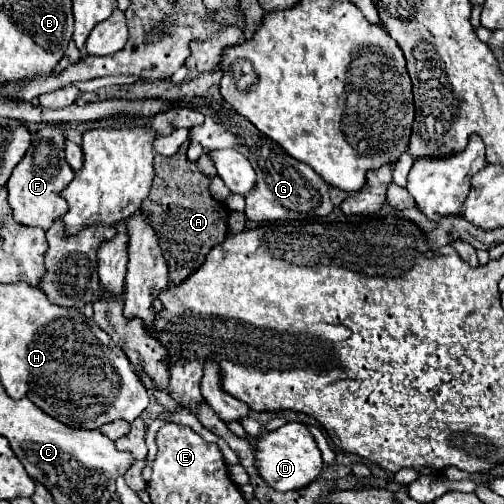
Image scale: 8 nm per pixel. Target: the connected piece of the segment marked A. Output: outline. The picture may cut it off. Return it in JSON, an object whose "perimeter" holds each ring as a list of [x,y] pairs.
{"perimeter":[[[183,144],[173,156],[155,156],[153,186],[141,206],[141,212],[149,214],[151,226],[159,236],[159,246],[169,264],[173,286],[179,286],[189,278],[205,262],[207,252],[225,240],[229,218],[229,208],[211,198],[209,178],[197,170],[195,162],[187,160],[187,146],[189,144]]]}

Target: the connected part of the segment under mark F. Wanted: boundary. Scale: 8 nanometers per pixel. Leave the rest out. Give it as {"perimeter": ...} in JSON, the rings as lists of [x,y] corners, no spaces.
{"perimeter":[[[57,124],[43,126],[39,132],[33,134],[33,140],[25,158],[15,166],[7,182],[7,192],[9,192],[7,202],[11,206],[11,212],[17,224],[41,226],[43,230],[49,230],[51,224],[65,214],[67,202],[59,196],[59,192],[73,180],[75,172],[65,162],[63,142],[65,142],[65,136],[57,128]]]}

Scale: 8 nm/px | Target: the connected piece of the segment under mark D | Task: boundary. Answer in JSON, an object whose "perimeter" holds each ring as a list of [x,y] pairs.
{"perimeter":[[[289,422],[289,424],[281,426],[279,430],[261,434],[257,438],[255,466],[267,486],[271,486],[279,492],[287,492],[287,490],[299,490],[299,488],[311,484],[323,468],[323,458],[321,458],[321,452],[313,440],[313,436],[309,434],[307,426],[301,422]]]}

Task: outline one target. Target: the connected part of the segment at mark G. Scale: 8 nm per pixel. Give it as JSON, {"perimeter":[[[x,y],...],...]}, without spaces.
{"perimeter":[[[209,104],[205,112],[205,124],[191,130],[191,140],[199,142],[205,150],[213,148],[235,148],[253,164],[257,182],[255,190],[245,194],[245,216],[253,222],[275,222],[275,220],[305,220],[305,218],[325,218],[333,212],[329,200],[329,186],[313,172],[311,166],[291,158],[277,142],[261,134],[251,122],[235,114],[231,106]]]}

